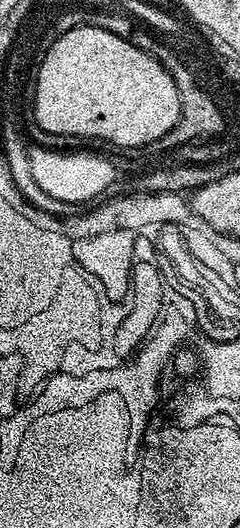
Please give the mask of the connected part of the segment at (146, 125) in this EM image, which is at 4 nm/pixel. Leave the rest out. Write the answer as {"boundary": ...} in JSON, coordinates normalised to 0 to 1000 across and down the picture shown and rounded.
{"boundary":[[[329,45],[300,53],[267,55],[225,74],[221,85],[192,95],[179,117],[167,129],[154,131],[154,150],[138,176],[138,214],[154,225],[154,241],[179,250],[263,254],[267,258],[379,258],[396,265],[433,265],[488,275],[492,282],[521,284],[521,280],[571,280],[583,273],[638,273],[650,265],[675,263],[683,267],[700,259],[704,250],[717,248],[742,223],[750,223],[746,170],[733,169],[733,159],[700,133],[650,114],[642,104],[579,95],[558,78],[517,76],[446,57],[413,57],[396,49]]]}

